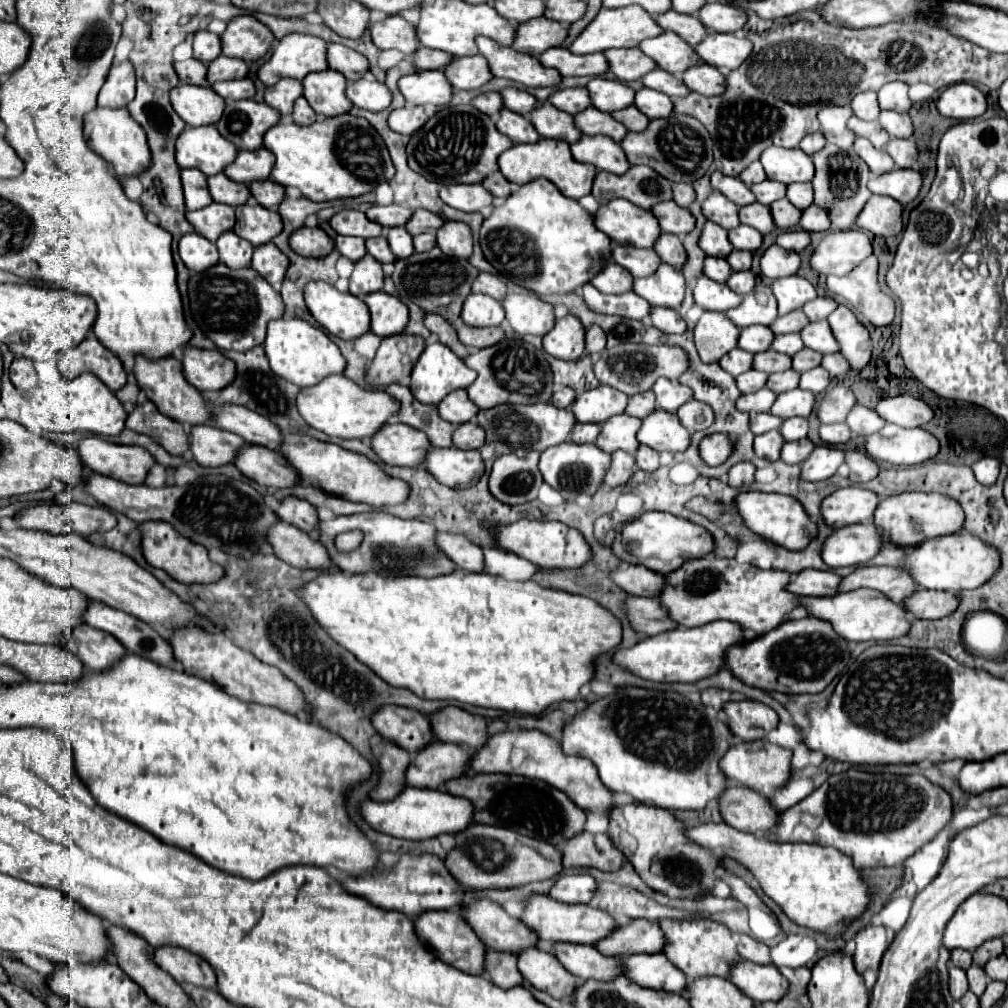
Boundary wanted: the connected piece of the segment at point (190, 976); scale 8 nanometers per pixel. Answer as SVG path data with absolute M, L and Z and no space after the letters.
M163 946L155 950L155 962L175 978L179 984L189 984L187 988L215 988L217 978L215 970L209 968L209 964L187 950L173 948L173 946Z

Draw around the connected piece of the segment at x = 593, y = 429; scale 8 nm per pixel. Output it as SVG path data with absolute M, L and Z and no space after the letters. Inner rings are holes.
M577 424L571 432L571 440L577 444L595 442L599 432L601 432L601 424Z

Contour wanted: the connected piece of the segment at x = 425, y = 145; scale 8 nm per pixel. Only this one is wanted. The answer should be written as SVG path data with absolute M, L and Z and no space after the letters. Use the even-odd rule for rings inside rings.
M445 106L411 136L407 144L407 156L411 170L429 178L431 182L479 184L489 174L499 170L497 158L509 146L513 146L513 142L503 136L495 128L495 122L475 106Z

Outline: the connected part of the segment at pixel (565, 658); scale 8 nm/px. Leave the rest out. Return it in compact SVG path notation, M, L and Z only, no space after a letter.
M455 570L445 576L437 578L417 578L417 576L397 576L387 578L379 576L375 572L369 574L349 574L349 572L323 572L315 578L315 582L309 582L305 588L295 592L303 602L307 602L309 610L313 612L315 620L329 632L329 636L339 642L343 648L353 652L361 662L365 662L371 670L375 670L381 678L385 678L391 686L413 690L419 698L425 700L457 700L471 706L483 706L483 708L497 708L507 712L521 712L521 714L541 714L551 704L569 700L575 702L579 698L579 688L593 680L595 674L595 658L599 654L611 652L621 644L623 628L621 620L615 618L607 608L597 604L591 598L567 594L563 590L551 590L541 588L537 582L509 582L501 576L493 574L475 574L475 572L463 572Z

